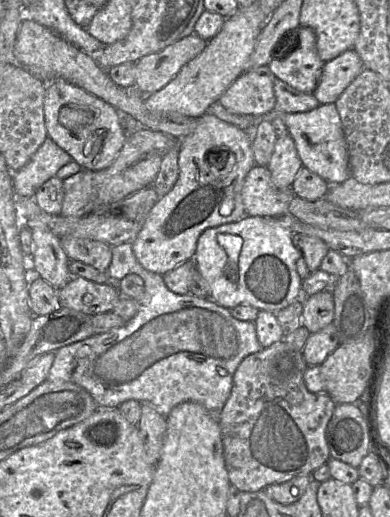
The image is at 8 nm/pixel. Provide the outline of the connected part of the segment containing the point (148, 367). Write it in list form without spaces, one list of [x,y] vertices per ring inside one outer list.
[[[132,243],[111,247],[112,259],[106,270],[109,284],[118,289],[118,282],[128,274],[136,274],[144,281],[144,294],[137,301],[138,310],[126,323],[108,332],[92,336],[61,347],[54,352],[54,361],[47,380],[65,381],[84,388],[99,408],[118,408],[123,402],[136,400],[152,405],[167,417],[180,403],[201,404],[209,415],[219,423],[223,407],[230,396],[233,376],[240,362],[248,355],[263,349],[260,345],[255,323],[234,318],[230,310],[210,298],[200,298],[190,293],[179,295],[170,291],[160,274],[143,268],[135,257]]]

